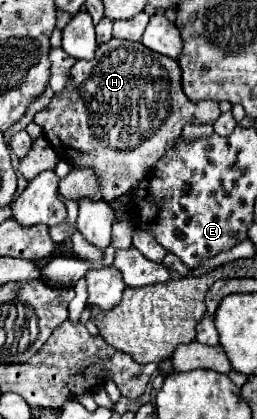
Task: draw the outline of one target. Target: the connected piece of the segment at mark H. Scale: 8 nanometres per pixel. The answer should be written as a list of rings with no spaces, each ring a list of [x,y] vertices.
[[[112,38],[108,44],[96,48],[96,56],[92,60],[80,60],[72,66],[64,92],[56,94],[48,110],[38,112],[34,122],[42,128],[46,140],[62,160],[70,162],[74,168],[90,168],[98,176],[102,198],[112,202],[132,190],[132,184],[136,184],[136,180],[140,180],[140,176],[144,176],[160,156],[164,156],[166,148],[182,134],[184,124],[212,124],[220,116],[218,102],[192,102],[184,94],[180,78],[182,70],[178,60],[152,52],[140,42]]]

